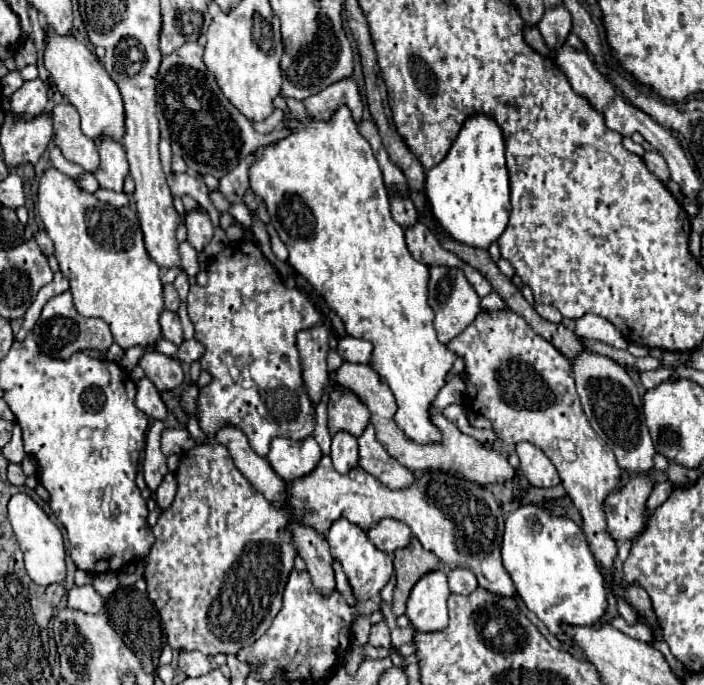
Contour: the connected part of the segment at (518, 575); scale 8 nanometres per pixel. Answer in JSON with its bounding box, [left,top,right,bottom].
[502,504,608,644]

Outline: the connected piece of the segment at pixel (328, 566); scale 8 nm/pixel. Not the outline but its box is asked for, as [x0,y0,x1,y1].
[292,528,336,598]

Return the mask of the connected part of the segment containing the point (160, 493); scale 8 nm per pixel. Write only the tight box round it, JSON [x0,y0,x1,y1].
[156,474,176,510]

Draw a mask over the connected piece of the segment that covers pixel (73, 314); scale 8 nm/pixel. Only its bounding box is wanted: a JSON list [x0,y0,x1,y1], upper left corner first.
[34,292,112,358]

